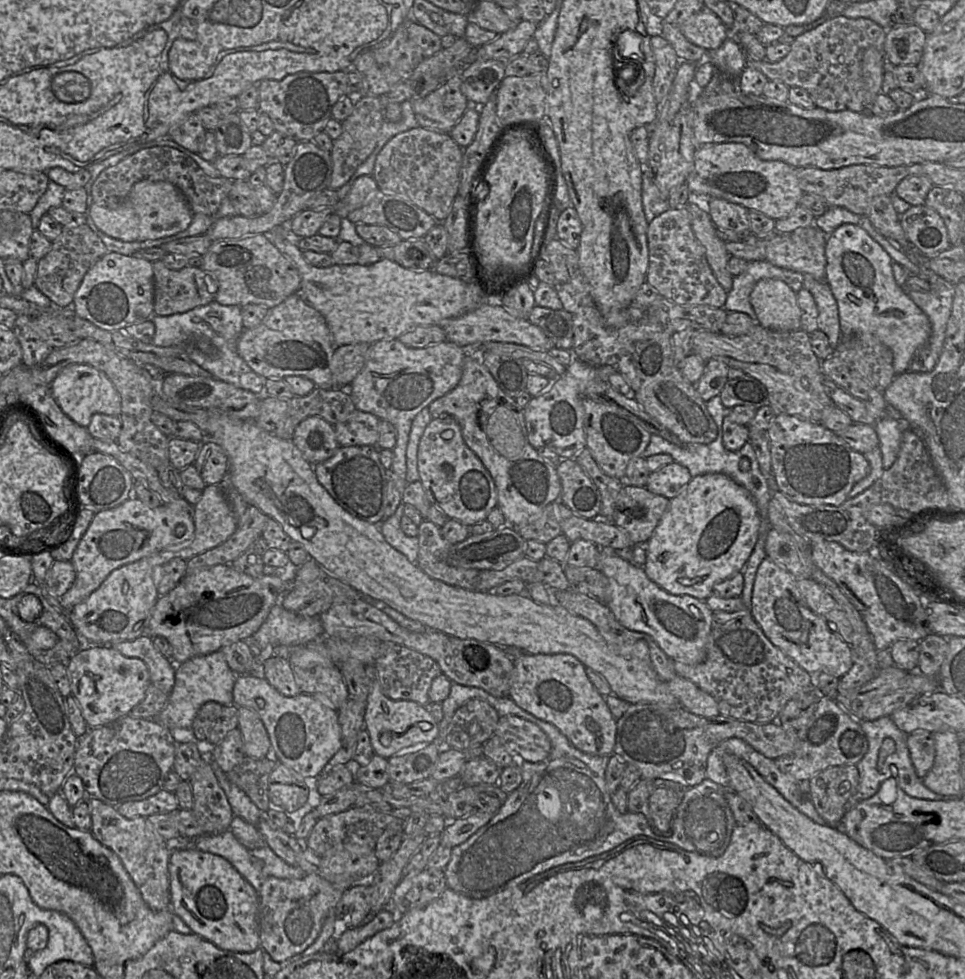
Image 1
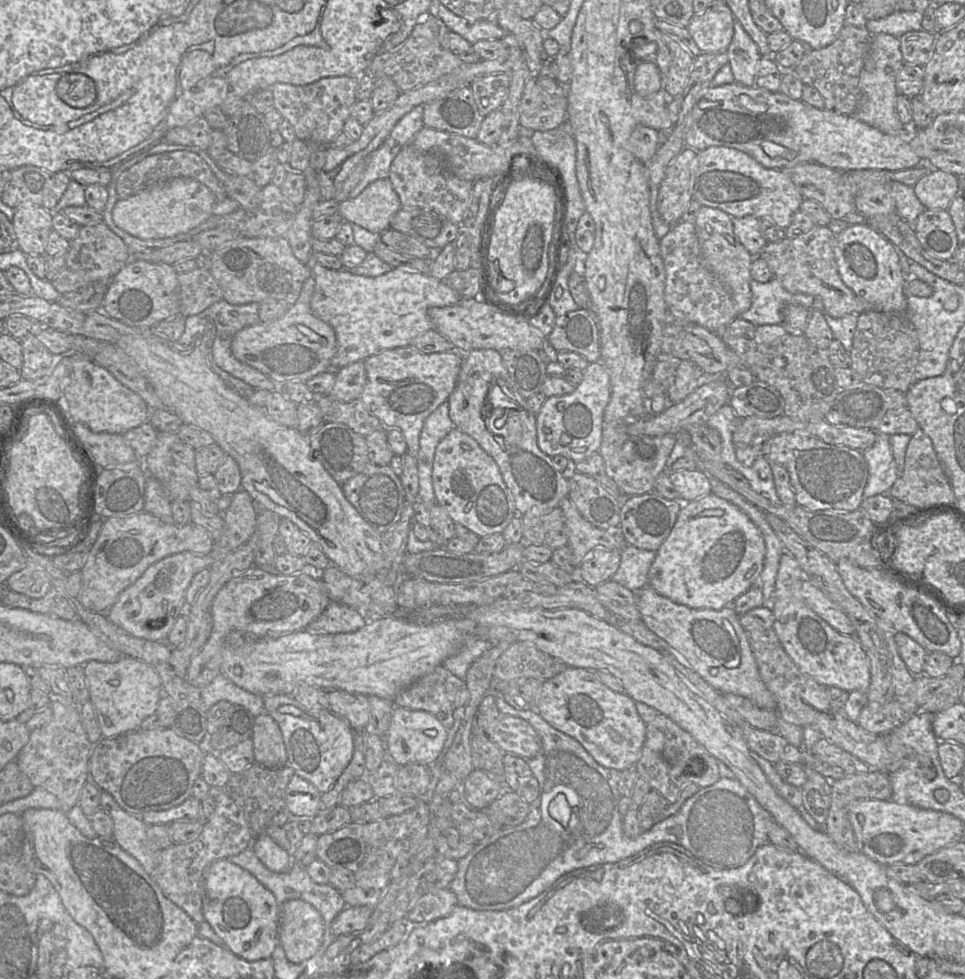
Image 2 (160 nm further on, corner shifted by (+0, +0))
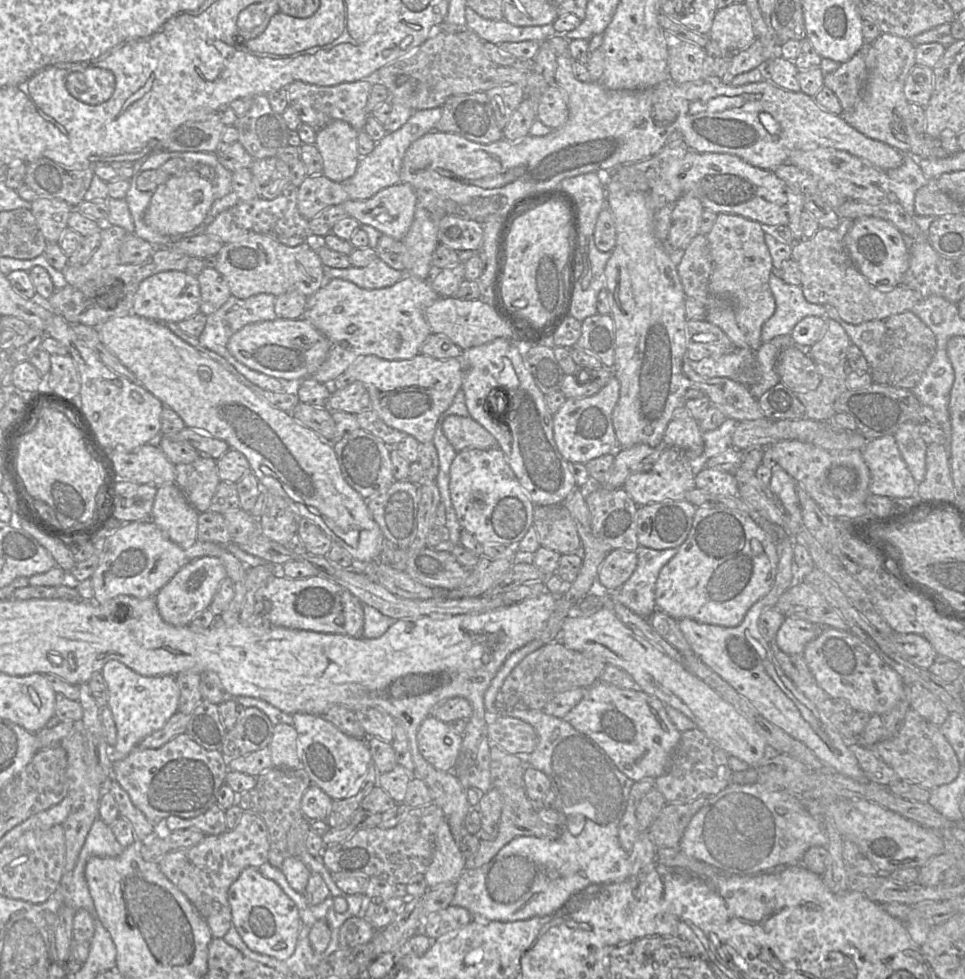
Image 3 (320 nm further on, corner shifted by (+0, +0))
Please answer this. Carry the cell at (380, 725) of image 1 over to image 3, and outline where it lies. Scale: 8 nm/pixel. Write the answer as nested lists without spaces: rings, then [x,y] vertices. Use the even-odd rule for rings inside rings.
[[[433,716],[424,719],[417,732],[419,752],[440,771],[452,772],[462,741],[462,735],[456,734],[447,723]]]

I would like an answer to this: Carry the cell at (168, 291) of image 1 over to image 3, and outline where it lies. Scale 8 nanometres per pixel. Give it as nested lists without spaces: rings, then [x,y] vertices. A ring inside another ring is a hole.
[[[205,267],[197,280],[201,295],[199,312],[206,316],[217,311],[231,296],[228,284],[214,268]]]

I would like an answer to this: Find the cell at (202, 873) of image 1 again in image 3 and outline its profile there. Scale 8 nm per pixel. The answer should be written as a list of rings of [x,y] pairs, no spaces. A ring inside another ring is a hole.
[[[258,867],[245,868],[228,891],[232,927],[253,952],[285,961],[293,955],[302,921],[296,904],[273,880],[266,878]]]

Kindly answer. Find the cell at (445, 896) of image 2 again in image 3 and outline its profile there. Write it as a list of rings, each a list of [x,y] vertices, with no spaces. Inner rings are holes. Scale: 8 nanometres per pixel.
[[[450,905],[428,916],[424,925],[423,935],[431,939],[437,939],[468,925],[472,920],[472,915],[466,908]]]

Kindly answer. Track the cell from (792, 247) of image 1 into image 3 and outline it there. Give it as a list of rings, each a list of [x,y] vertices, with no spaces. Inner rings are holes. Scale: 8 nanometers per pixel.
[[[820,227],[810,238],[802,239],[792,245],[791,260],[798,263],[801,271],[800,287],[805,299],[814,304],[829,304],[834,306],[840,317],[847,323],[858,325],[872,320],[885,320],[886,318],[900,314],[911,309],[922,300],[921,294],[903,283],[887,291],[878,290],[870,285],[854,264],[843,239],[836,230]]]

